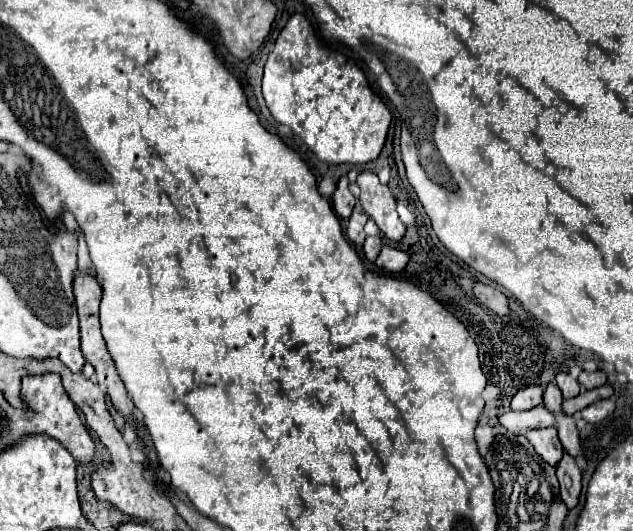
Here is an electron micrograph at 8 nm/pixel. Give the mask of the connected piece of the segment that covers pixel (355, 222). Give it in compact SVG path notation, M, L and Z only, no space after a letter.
M354 212L350 216L350 222L348 222L348 228L346 228L346 236L348 240L354 244L354 246L362 246L364 244L364 224L366 224L366 214L358 214Z

